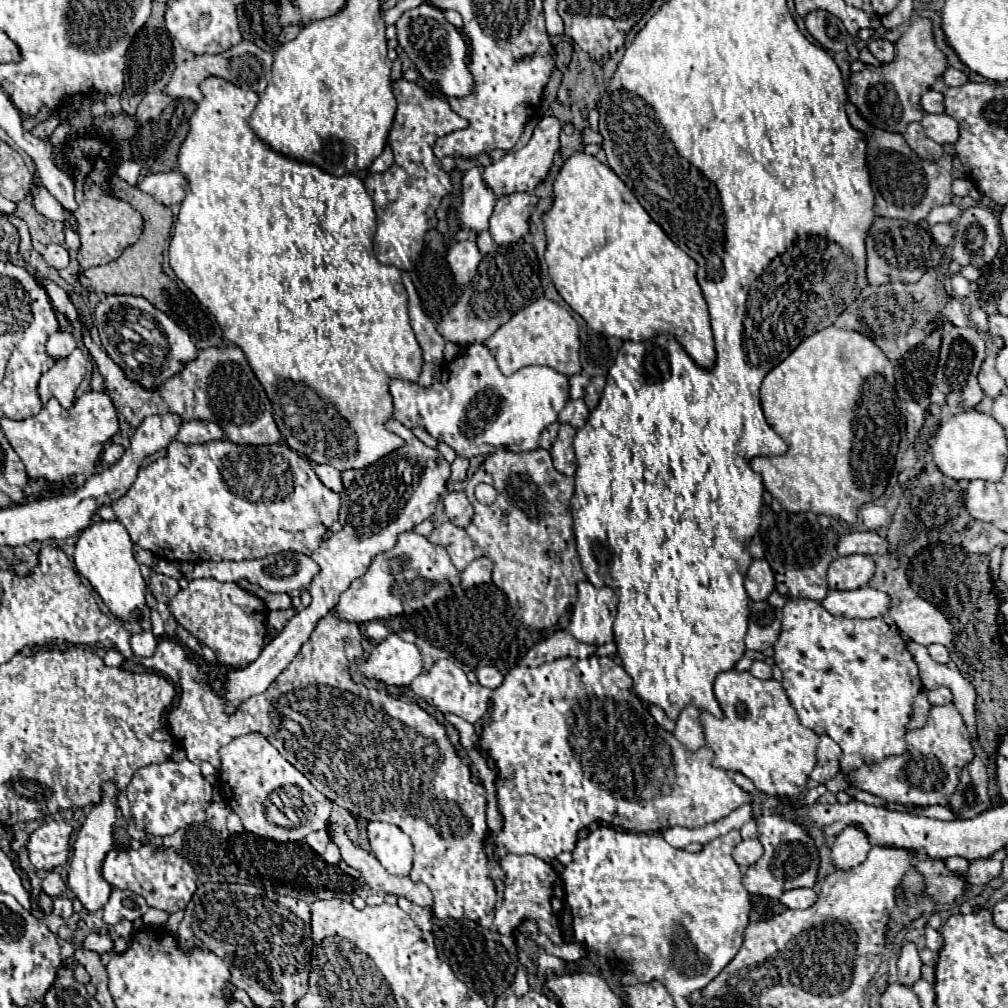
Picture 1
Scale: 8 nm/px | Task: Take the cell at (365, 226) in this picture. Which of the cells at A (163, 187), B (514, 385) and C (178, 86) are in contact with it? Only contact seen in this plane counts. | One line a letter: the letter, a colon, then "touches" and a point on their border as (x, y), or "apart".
A: touches (187, 184)
B: touches (391, 394)
C: touches (224, 80)

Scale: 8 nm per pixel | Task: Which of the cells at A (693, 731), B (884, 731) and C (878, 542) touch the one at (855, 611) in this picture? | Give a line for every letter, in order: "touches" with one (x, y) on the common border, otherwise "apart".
A: apart
B: touches (847, 616)
C: apart

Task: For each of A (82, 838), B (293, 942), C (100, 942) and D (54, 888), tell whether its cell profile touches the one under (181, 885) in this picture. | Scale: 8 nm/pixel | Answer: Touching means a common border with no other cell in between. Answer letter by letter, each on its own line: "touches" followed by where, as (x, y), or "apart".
A: touches (101, 868)
B: touches (192, 896)
C: apart
D: apart

